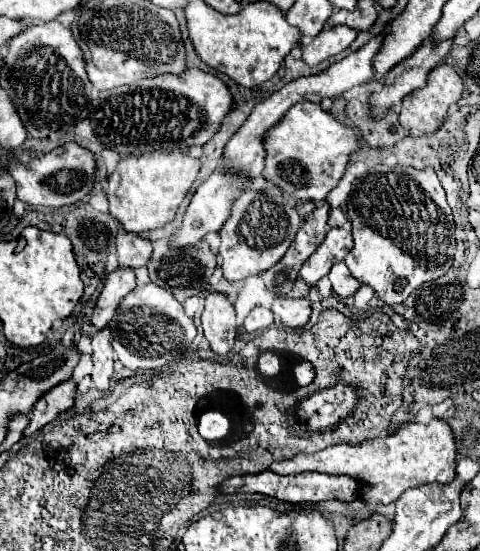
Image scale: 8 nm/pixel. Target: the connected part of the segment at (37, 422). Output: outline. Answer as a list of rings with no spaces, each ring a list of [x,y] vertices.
[[[74,378],[64,380],[62,384],[56,384],[54,388],[44,392],[44,396],[34,404],[34,408],[30,412],[30,424],[28,424],[24,436],[32,436],[44,424],[54,420],[60,412],[72,408],[74,400],[76,400],[76,382],[74,382]]]

